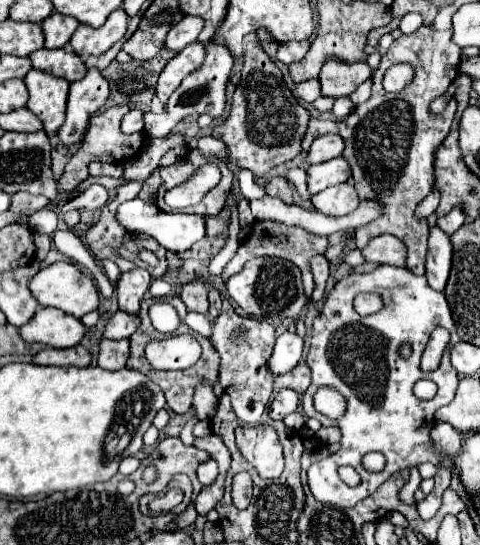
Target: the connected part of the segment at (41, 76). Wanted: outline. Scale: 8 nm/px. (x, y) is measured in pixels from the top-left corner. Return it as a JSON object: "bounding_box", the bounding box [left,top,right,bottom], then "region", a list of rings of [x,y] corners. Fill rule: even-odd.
{"bounding_box":[24,70,70,136],"region":[[[30,70],[24,82],[30,94],[26,108],[42,120],[48,136],[54,134],[64,124],[66,98],[68,98],[70,84],[66,80],[58,80],[38,70]]]}

